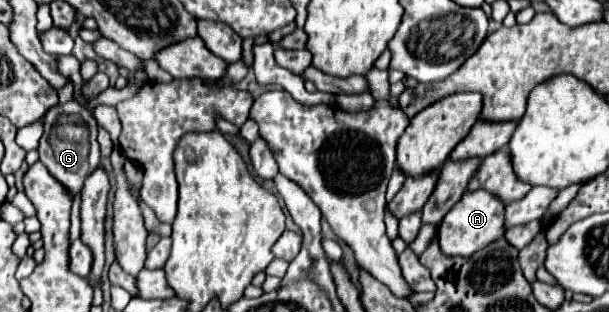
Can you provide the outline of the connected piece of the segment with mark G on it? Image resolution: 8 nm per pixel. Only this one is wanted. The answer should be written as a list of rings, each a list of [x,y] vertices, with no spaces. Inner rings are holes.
[[[74,97],[68,103],[58,103],[56,107],[50,107],[50,111],[46,111],[44,115],[44,133],[38,147],[40,161],[72,195],[76,195],[82,189],[84,179],[90,175],[90,171],[96,171],[100,165],[98,141],[90,135],[90,129],[84,117],[90,117],[90,125],[96,125],[86,103],[80,103]],[[66,109],[76,109],[76,115],[68,113]]]

